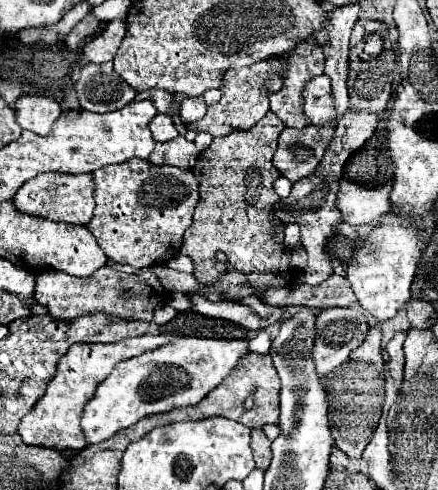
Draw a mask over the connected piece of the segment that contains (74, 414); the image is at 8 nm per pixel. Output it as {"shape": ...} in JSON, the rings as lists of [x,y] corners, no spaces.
{"shape":[[[145,334],[115,344],[73,344],[67,354],[57,362],[57,374],[47,384],[47,392],[37,400],[33,410],[23,417],[23,422],[17,430],[23,442],[29,446],[41,446],[59,452],[83,450],[87,442],[83,440],[81,432],[81,416],[87,400],[91,400],[91,394],[95,394],[95,388],[107,378],[107,374],[111,374],[117,362],[167,344],[171,338],[175,338],[175,334]]]}

